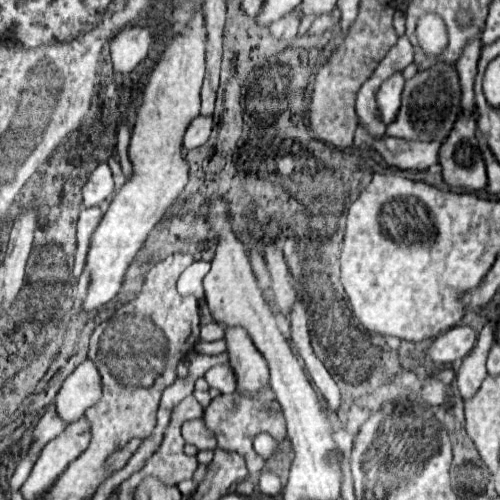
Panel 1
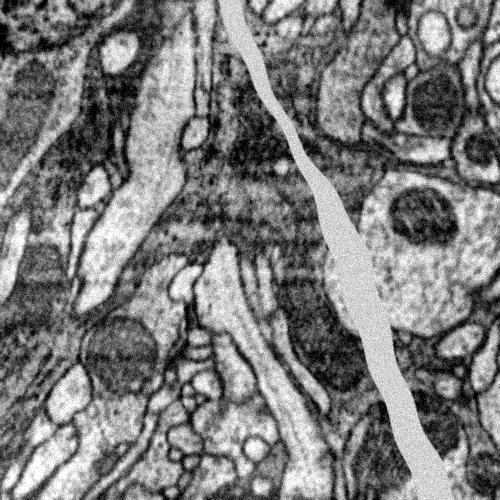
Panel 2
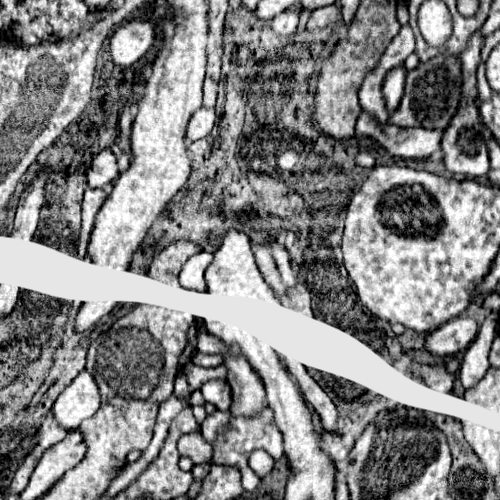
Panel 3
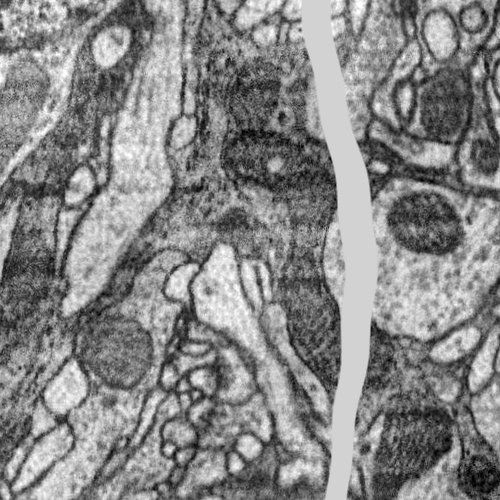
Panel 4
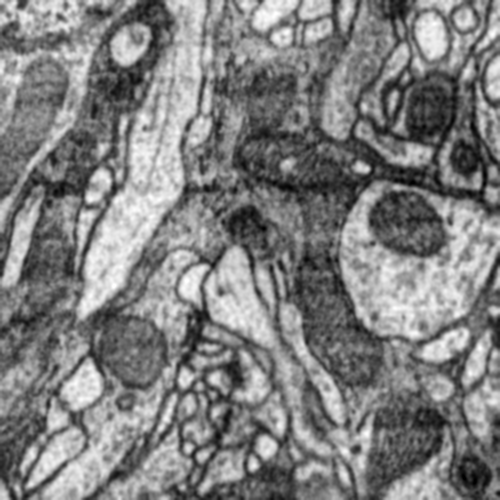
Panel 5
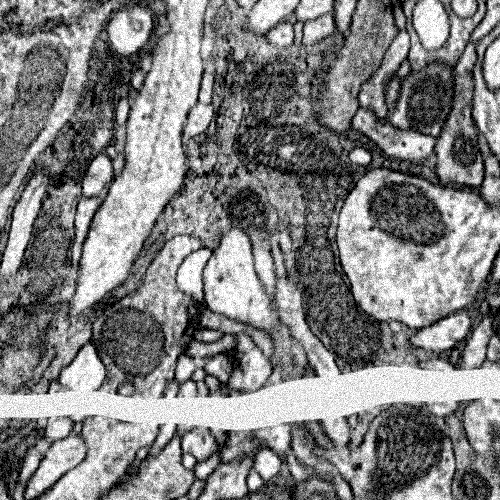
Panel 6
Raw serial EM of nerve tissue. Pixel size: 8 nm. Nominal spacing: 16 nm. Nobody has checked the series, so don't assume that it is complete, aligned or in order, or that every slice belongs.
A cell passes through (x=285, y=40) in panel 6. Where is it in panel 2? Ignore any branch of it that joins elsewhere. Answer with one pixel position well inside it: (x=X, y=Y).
(x=290, y=29)

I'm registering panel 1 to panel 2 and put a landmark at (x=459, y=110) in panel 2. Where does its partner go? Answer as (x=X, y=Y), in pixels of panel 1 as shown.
(x=452, y=113)

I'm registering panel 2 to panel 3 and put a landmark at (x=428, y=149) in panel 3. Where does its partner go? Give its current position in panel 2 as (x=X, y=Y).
(x=438, y=157)

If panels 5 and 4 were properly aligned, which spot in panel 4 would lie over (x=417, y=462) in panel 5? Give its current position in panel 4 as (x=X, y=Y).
(x=426, y=462)

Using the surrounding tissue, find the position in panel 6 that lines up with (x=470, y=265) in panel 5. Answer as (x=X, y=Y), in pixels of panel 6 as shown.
(x=470, y=257)

